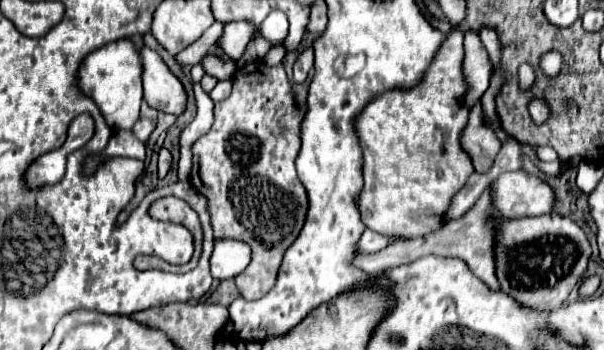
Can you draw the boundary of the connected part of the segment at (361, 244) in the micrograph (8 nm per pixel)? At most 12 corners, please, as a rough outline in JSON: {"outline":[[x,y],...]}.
{"outline":[[365,230],[357,242],[357,252],[379,252],[393,238],[383,238]]}

